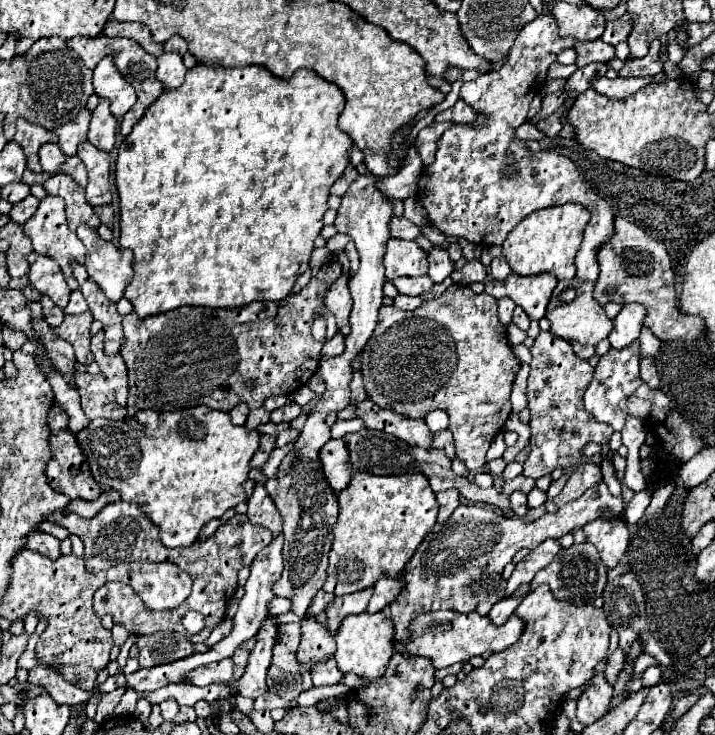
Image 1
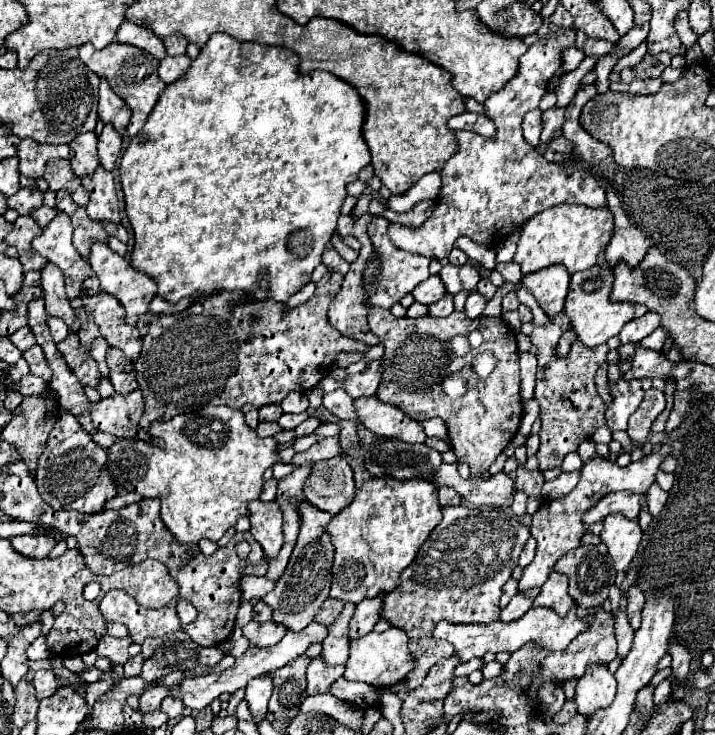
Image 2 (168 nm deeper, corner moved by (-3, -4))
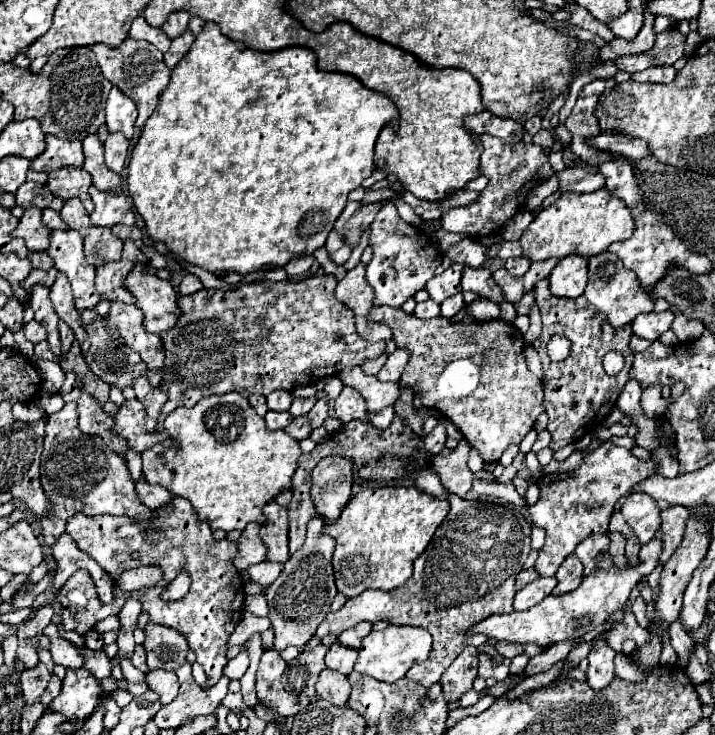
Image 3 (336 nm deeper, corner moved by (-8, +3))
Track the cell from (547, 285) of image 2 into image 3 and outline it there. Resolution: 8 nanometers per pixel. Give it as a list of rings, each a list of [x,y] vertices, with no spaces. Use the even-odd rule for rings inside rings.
[[[574,254],[562,258],[548,276],[550,292],[554,296],[566,296],[566,298],[580,296],[586,286],[586,272],[588,272],[586,258],[578,258]]]

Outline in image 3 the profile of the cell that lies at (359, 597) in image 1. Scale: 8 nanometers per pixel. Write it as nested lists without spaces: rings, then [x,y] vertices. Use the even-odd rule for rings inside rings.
[[[334,642],[326,654],[326,666],[332,670],[340,670],[342,674],[350,674],[352,666],[356,662],[358,650],[352,650],[348,646],[342,646],[340,642]]]

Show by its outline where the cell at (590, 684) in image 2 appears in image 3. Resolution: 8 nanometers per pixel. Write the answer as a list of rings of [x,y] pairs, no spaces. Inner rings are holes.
[[[602,638],[594,642],[588,654],[588,670],[586,670],[588,686],[592,690],[602,690],[614,680],[614,664],[612,664],[614,656],[616,652]]]

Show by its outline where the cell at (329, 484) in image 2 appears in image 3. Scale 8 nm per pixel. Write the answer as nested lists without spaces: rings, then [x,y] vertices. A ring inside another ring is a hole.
[[[344,456],[322,458],[312,470],[310,494],[320,516],[338,518],[352,498],[352,462]]]

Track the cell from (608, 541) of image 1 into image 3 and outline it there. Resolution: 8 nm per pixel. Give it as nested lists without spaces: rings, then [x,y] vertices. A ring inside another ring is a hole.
[[[630,494],[620,512],[640,544],[652,540],[654,532],[660,526],[660,510],[658,506],[654,506],[654,500],[648,494]]]

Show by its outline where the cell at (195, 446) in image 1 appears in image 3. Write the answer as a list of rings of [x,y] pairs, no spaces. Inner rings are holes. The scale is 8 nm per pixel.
[[[228,392],[222,396],[206,396],[192,408],[176,408],[166,416],[164,430],[168,436],[176,436],[178,448],[166,448],[166,446],[152,446],[150,450],[142,452],[142,476],[150,484],[158,484],[172,492],[174,496],[186,498],[198,520],[206,522],[212,530],[242,530],[248,522],[262,524],[266,518],[262,514],[262,506],[274,496],[290,488],[292,474],[298,466],[300,448],[294,438],[290,438],[286,432],[272,432],[266,428],[264,418],[256,414],[256,410],[248,404],[244,396],[238,392]]]

